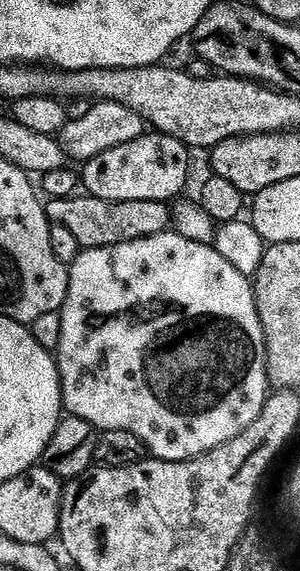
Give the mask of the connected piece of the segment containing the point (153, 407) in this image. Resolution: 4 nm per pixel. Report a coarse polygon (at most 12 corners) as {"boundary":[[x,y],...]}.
{"boundary":[[177,232],[81,249],[60,400],[185,462],[241,434],[253,285]]}

